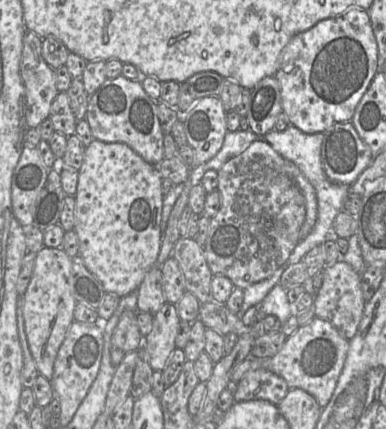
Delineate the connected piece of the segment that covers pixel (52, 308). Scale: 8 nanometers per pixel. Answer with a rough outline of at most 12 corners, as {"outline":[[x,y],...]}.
{"outline":[[36,254],[21,313],[38,375],[49,381],[74,321],[72,258]]}

